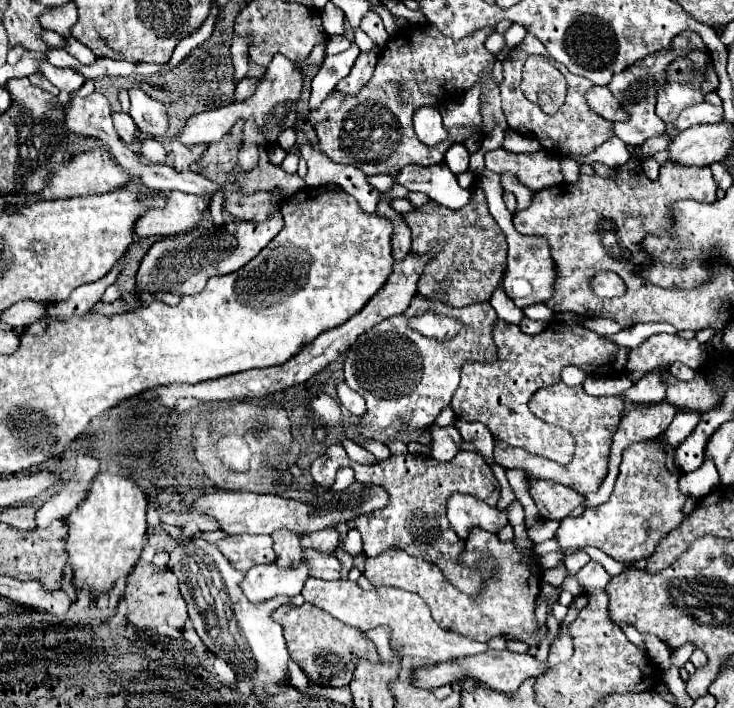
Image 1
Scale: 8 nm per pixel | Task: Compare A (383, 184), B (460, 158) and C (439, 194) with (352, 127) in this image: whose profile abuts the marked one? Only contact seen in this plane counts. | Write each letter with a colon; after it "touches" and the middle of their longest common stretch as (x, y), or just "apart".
A: touches (381, 173)
B: touches (448, 148)
C: touches (417, 164)

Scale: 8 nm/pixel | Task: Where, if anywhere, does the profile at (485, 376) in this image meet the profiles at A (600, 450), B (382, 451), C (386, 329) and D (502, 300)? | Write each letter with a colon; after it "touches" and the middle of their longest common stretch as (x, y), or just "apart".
A: touches (547, 423)
B: apart
C: touches (477, 360)
D: touches (508, 322)

